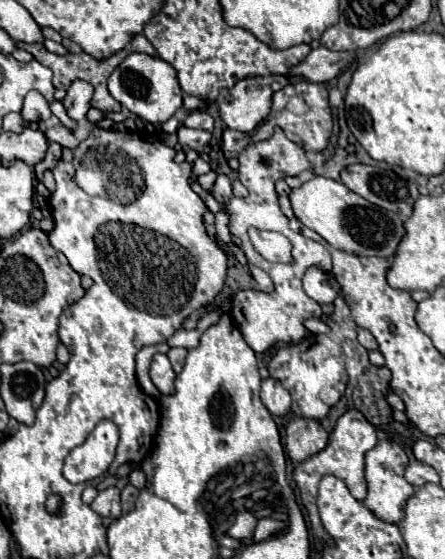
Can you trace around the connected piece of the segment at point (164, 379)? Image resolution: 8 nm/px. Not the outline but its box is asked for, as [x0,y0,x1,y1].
[151,353,175,395]

